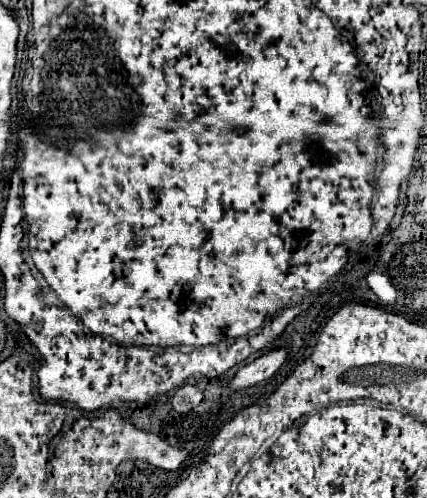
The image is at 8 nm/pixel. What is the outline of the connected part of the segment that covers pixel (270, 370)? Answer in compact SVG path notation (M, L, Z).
M280 348L280 350L272 350L272 352L266 352L264 356L260 356L258 360L242 366L236 376L230 380L230 390L246 390L246 388L252 388L256 386L258 382L270 378L280 366L282 362L286 360L286 354L288 354L288 348Z

